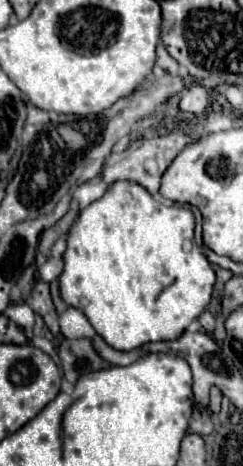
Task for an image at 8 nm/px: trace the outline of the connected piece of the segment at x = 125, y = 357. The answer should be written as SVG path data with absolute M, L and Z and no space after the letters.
M98 335L92 339L94 341L94 347L96 347L96 351L108 361L108 363L112 363L112 365L132 365L134 361L138 361L138 359L142 359L146 353L142 353L140 349L136 349L136 351L118 351L118 349L112 349L110 345L106 345Z

